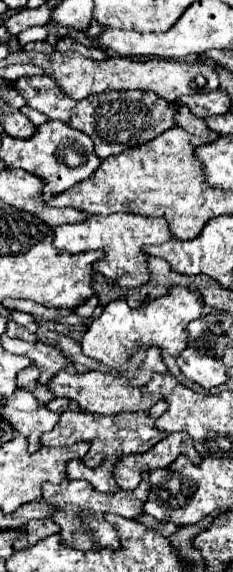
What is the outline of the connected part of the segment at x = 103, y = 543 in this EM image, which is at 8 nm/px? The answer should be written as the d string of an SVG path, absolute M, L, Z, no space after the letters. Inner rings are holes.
M143 472L143 480L141 484L129 492L129 490L119 490L119 492L103 493L93 490L87 482L83 480L63 480L61 484L43 484L43 500L49 502L55 512L51 514L51 520L61 528L59 536L61 542L65 546L71 548L120 548L121 544L117 536L116 530L105 521L105 512L113 512L113 514L121 514L125 518L137 518L141 514L141 500L147 496L149 492L149 480L147 480L147 472ZM79 526L90 526L90 529L79 530Z

